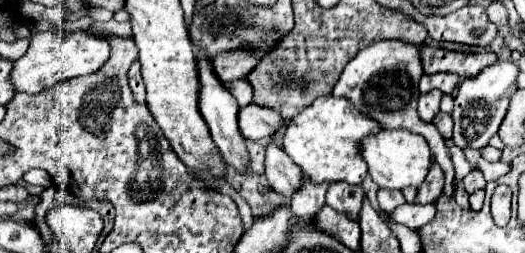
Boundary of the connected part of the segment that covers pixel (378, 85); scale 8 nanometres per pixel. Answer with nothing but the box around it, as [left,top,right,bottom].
[333,40,455,198]

